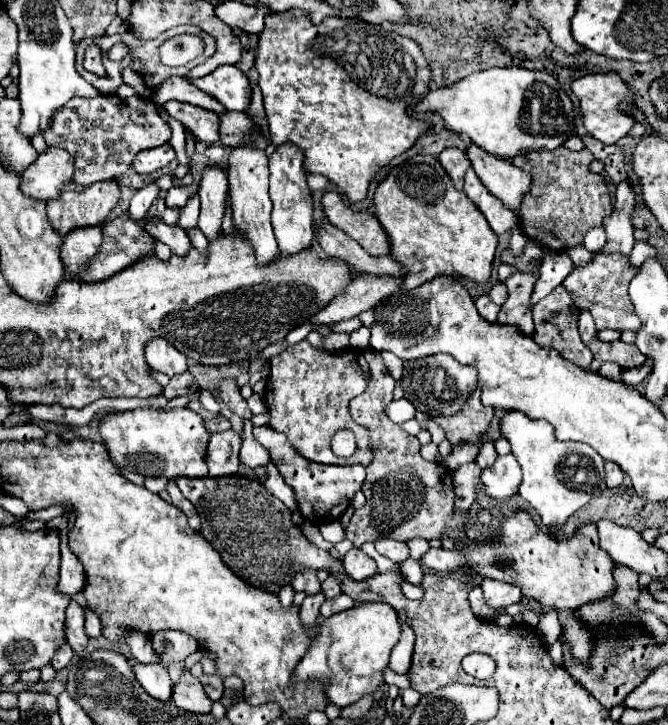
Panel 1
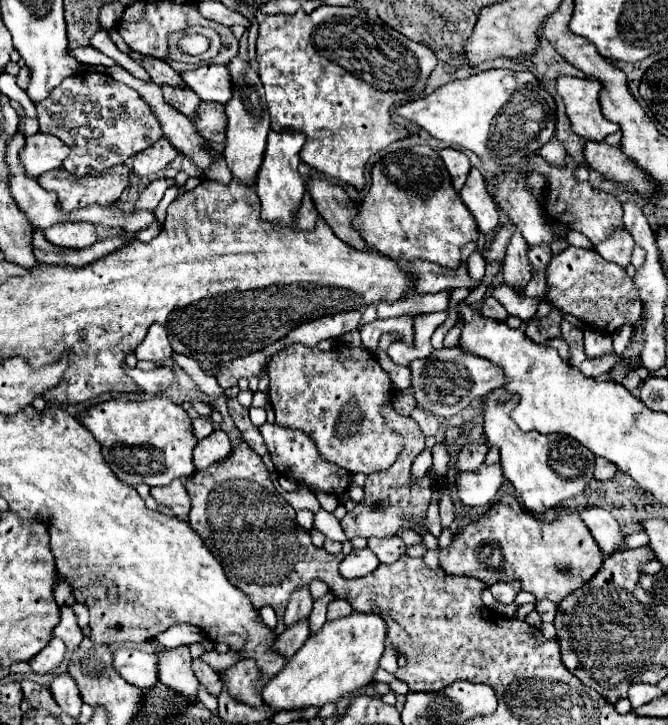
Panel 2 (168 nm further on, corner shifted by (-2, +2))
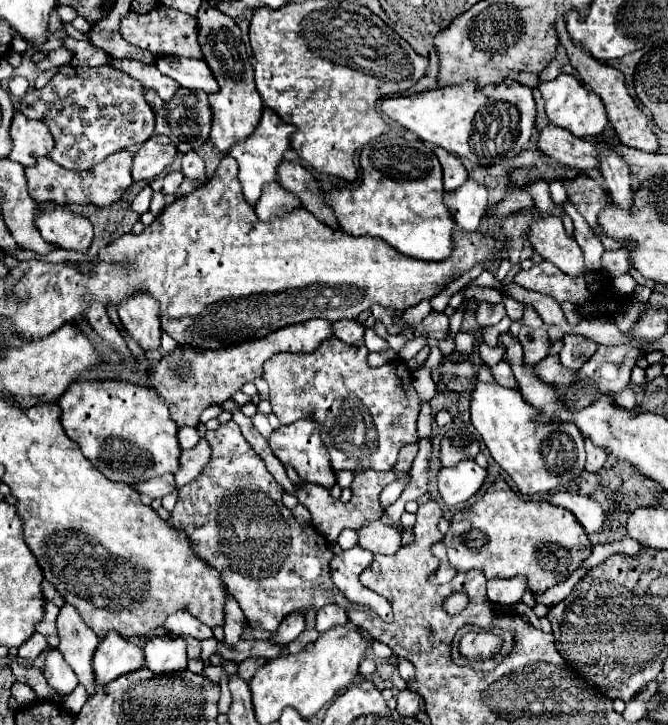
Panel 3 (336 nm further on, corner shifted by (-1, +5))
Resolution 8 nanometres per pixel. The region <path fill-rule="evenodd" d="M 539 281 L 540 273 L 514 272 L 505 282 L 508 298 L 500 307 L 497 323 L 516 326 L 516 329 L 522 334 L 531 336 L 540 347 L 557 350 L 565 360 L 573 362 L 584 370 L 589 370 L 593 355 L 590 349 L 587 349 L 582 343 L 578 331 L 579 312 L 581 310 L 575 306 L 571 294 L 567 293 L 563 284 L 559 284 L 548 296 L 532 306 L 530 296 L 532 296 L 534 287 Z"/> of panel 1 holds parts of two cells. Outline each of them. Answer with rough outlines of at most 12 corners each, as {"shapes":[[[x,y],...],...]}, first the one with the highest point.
{"shapes":[[[514,272],[497,323],[525,336],[535,327],[530,296],[540,273]],[[559,284],[532,306],[540,347],[589,370],[579,312]]]}

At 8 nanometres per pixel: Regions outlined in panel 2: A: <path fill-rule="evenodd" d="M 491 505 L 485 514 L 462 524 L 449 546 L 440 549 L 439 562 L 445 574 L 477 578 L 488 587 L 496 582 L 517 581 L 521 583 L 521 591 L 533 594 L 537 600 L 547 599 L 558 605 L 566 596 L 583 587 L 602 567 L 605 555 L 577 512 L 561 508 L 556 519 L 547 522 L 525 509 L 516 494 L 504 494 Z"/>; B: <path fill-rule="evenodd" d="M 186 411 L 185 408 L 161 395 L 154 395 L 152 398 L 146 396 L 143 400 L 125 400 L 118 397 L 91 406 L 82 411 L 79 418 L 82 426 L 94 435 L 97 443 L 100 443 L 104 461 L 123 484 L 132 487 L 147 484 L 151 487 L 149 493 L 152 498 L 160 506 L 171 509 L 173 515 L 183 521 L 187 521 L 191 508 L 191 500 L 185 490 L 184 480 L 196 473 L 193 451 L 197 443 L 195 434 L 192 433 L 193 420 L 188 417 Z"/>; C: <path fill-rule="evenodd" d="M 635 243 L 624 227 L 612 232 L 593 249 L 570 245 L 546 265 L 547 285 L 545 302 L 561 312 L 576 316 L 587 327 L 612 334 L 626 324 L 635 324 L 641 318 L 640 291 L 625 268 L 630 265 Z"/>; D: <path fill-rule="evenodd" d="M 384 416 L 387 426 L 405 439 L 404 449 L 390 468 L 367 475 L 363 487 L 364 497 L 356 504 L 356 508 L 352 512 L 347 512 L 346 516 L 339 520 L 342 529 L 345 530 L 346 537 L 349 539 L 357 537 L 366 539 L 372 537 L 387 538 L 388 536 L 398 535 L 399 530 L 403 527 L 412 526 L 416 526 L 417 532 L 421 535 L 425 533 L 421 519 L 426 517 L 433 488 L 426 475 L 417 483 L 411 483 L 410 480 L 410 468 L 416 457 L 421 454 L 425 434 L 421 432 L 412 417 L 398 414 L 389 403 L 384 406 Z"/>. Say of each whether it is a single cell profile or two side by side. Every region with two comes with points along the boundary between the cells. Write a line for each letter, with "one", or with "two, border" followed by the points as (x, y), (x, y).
A: one
B: two, border (184, 479), (175, 478), (166, 485), (151, 487)
C: two, border (593, 249), (608, 261), (624, 269)
D: one

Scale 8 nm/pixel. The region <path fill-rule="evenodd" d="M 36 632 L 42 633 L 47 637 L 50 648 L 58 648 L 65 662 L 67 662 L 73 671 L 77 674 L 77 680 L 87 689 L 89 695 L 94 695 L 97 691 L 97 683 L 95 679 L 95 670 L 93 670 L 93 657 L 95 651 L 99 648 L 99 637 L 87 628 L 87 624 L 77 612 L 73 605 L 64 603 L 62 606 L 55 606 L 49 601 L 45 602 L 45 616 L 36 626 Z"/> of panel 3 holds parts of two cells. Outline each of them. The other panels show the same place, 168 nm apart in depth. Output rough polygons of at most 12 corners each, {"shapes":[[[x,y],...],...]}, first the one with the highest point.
{"shapes":[[[45,602],[45,616],[36,632],[47,637],[50,648],[59,648],[57,616],[60,606]],[[60,606],[58,651],[87,693],[97,683],[92,661],[99,637],[77,609]]]}

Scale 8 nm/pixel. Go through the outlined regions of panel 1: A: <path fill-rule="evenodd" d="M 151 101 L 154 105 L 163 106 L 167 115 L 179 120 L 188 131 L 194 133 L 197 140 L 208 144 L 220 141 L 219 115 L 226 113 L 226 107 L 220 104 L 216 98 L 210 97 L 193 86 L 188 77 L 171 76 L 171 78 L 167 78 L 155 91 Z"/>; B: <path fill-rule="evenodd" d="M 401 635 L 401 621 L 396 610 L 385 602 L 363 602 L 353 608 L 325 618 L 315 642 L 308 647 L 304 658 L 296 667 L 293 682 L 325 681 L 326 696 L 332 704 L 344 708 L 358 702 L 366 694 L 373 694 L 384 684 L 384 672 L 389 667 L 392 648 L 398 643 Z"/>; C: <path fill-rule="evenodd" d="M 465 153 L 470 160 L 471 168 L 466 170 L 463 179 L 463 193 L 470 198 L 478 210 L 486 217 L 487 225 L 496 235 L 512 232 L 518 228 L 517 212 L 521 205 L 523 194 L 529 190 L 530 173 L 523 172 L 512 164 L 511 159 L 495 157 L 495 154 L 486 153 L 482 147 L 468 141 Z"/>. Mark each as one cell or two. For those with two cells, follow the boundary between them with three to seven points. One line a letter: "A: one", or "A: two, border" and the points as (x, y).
A: two, border (162, 105), (171, 99), (191, 103), (219, 114)
B: one
C: two, border (471, 166), (481, 183), (505, 207), (516, 213)

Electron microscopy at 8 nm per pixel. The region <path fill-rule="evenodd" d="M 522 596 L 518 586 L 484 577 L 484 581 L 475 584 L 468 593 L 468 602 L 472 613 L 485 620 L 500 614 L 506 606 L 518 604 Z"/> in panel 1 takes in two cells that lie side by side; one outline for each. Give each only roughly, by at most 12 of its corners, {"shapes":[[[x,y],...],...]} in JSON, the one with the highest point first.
{"shapes":[[[484,577],[486,605],[504,609],[523,596],[518,586]],[[475,584],[468,593],[472,613],[480,619],[491,619],[503,608],[490,608],[483,590]]]}

